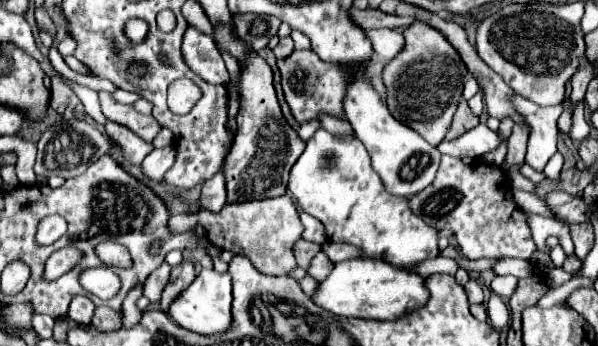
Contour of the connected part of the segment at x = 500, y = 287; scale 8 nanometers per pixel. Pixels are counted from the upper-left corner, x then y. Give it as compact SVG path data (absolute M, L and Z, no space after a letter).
M508 275L508 277L494 277L492 283L490 283L490 287L492 287L492 291L496 295L500 295L502 299L508 299L514 293L516 283L518 283L518 279L512 277L512 275Z

